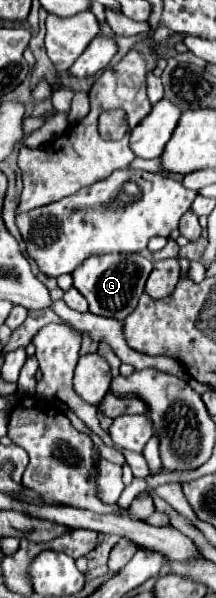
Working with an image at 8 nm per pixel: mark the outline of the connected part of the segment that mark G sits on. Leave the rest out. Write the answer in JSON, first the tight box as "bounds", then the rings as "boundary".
{"bounds":[71,253,153,321],"boundary":[[[105,253],[105,255],[89,257],[89,261],[81,263],[81,267],[77,267],[71,273],[71,277],[73,277],[73,287],[89,301],[91,313],[123,321],[137,307],[137,301],[143,293],[151,269],[153,263],[139,253],[131,253],[131,255]]]}

